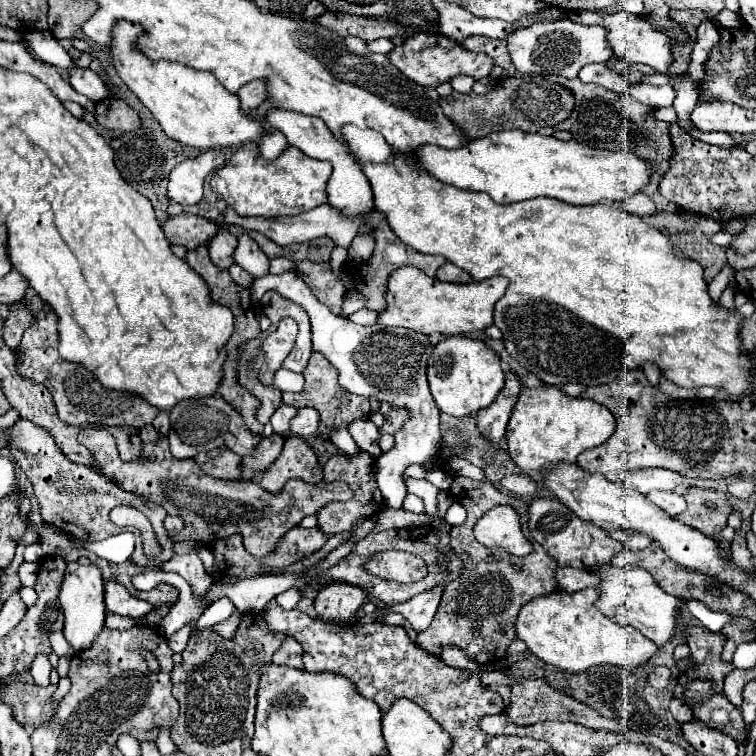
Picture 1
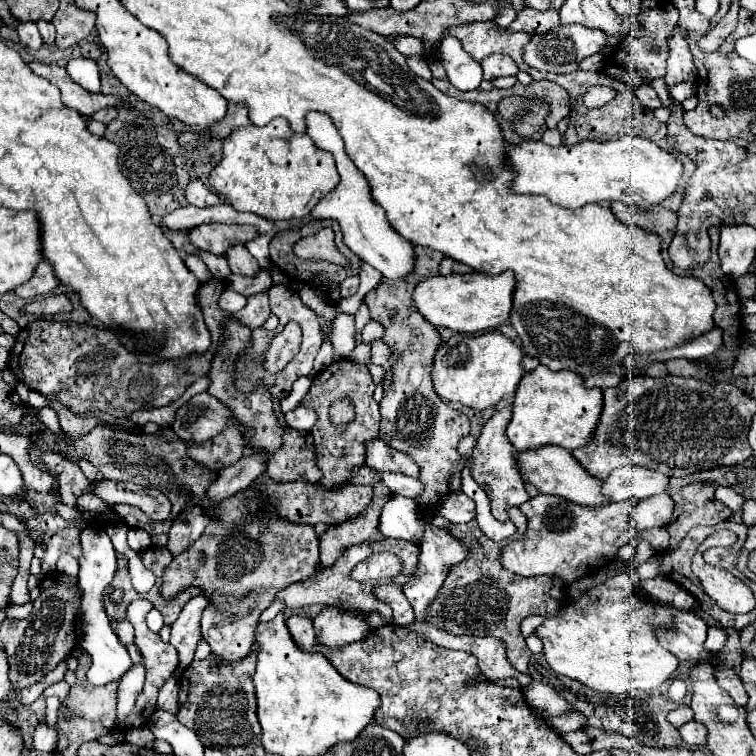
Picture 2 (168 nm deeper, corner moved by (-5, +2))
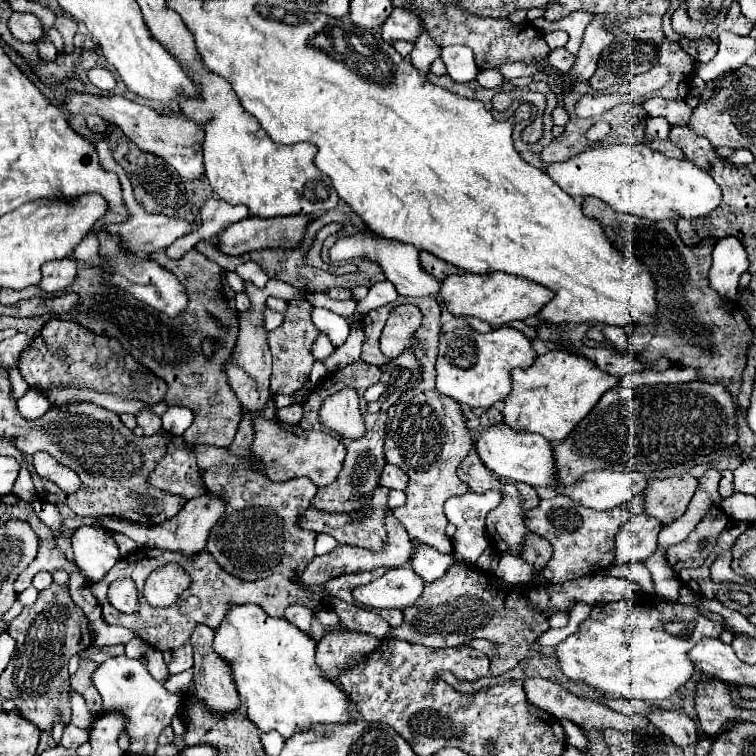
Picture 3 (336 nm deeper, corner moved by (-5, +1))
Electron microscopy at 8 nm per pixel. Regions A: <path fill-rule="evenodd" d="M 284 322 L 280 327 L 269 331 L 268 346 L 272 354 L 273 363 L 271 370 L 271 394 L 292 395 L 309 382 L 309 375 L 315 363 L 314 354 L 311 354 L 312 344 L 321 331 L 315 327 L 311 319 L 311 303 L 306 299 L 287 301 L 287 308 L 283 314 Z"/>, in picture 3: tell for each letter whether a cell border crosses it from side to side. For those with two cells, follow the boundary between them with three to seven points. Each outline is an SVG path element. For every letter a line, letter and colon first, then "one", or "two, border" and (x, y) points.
A: one

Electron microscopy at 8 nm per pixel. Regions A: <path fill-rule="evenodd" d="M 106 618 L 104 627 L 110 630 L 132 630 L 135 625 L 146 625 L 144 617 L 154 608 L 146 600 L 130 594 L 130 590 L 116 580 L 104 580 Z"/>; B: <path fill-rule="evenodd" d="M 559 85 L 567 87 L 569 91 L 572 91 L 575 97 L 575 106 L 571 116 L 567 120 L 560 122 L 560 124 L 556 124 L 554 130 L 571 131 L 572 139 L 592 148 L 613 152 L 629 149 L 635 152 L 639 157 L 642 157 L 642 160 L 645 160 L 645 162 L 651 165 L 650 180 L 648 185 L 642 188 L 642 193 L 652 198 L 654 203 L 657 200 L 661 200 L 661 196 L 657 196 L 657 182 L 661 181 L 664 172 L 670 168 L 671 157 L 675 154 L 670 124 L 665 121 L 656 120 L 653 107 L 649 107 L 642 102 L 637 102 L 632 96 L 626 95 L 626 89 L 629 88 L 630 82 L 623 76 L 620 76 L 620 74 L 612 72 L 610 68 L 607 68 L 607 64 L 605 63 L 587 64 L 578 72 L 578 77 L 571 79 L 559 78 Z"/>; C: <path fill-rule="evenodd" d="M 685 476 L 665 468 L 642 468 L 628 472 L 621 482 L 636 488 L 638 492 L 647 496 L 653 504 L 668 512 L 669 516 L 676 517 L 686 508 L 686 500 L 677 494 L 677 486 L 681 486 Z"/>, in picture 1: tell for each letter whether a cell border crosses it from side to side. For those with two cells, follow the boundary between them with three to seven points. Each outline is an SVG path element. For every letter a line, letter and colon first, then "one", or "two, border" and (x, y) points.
A: two, border (106, 611), (109, 610), (117, 614), (127, 615), (136, 624)
B: two, border (578, 76), (584, 82), (597, 83), (625, 95)
C: two, border (673, 491), (651, 490), (645, 494)

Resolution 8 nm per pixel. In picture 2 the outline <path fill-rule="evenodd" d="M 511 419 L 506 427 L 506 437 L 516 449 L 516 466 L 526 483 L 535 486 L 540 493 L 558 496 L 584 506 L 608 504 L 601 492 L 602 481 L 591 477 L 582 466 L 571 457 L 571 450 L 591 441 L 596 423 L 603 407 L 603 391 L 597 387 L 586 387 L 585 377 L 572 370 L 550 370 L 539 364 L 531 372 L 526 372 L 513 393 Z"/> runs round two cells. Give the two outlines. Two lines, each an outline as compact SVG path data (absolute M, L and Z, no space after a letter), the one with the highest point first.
M543 364L522 376L513 396L506 437L517 452L544 445L558 445L571 451L586 445L603 407L602 389L586 387L585 377L572 370L550 370Z
M544 445L536 449L516 453L516 466L526 483L535 486L540 493L558 496L584 506L608 504L601 492L602 481L591 477L571 457L571 451L558 445Z

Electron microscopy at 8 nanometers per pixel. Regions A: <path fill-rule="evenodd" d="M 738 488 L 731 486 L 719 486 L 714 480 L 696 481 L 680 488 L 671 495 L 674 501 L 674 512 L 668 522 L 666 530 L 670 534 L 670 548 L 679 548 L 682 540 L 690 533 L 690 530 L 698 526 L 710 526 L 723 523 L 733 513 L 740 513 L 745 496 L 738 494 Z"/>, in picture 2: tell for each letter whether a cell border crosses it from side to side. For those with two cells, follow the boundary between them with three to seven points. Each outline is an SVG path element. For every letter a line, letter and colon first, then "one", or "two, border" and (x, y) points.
A: two, border (719, 486), (714, 495), (733, 512)

